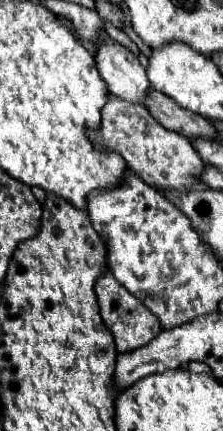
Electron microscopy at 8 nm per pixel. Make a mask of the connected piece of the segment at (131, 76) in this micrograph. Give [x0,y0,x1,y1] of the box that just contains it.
[94,35,150,103]

